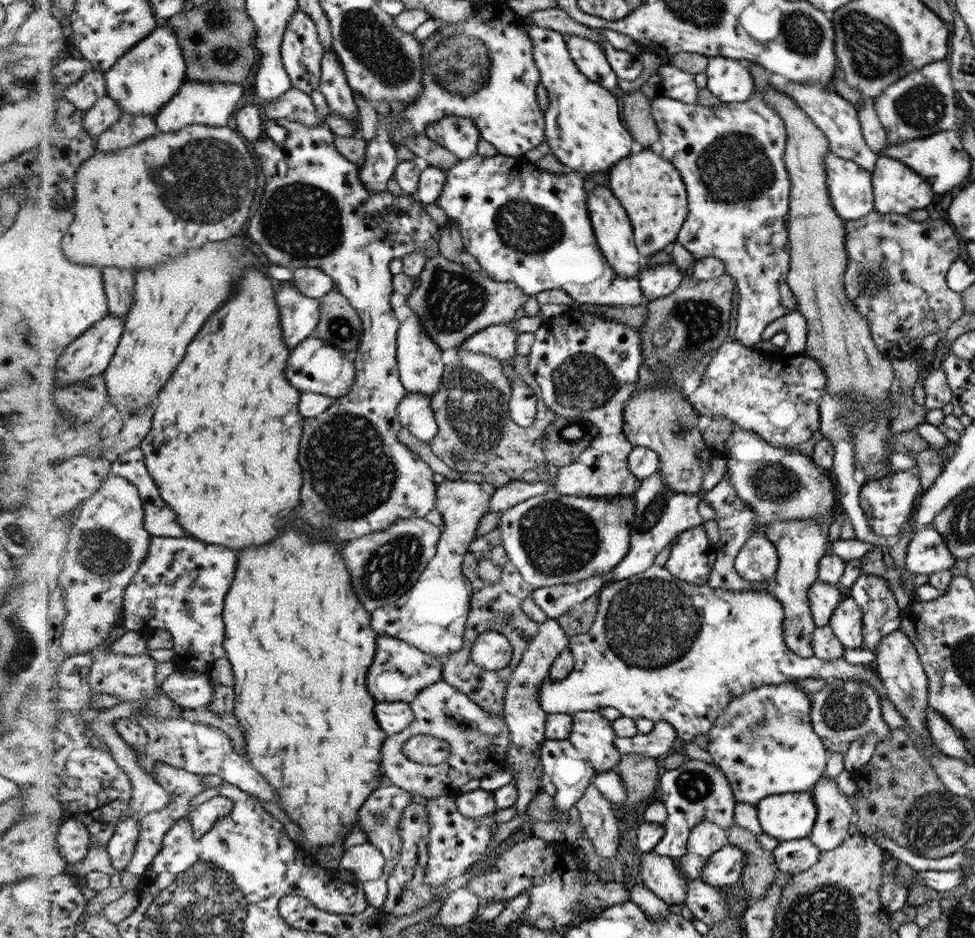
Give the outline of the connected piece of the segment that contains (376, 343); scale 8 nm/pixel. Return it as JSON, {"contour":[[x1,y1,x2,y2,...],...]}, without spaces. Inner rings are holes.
{"contour":[[289,118,277,119,278,124,287,129,287,139,284,143,274,143,269,140,265,133,263,140,254,143,254,148,257,150,257,156,263,161,263,172,266,178,265,194,258,203,257,213,252,219,251,226,248,230,248,237,252,243,259,248,259,251,264,256,264,261,267,264,278,264,290,269,298,269,302,267,312,267,322,270,324,274,330,276,333,281,334,288,338,290,350,302,350,306,358,311,362,319,362,338,358,343,358,348,350,353,355,366,354,384,351,386,347,396,334,400,332,407,325,413,308,418,308,426,304,426,304,450,300,452,300,466,304,466,304,498,300,502,298,508,298,520,302,522,310,522,312,518,312,530,318,536,324,538,332,538,332,540,344,540,344,542,352,541,363,537,365,534,374,533,376,531,388,528,388,525,394,524,407,518,424,518,434,506,437,506,436,484,432,480,434,472,428,468,426,462,422,462,418,455,410,452,408,446,404,446,398,440,398,430,400,430,399,421,399,406,403,398,407,397,407,389,399,378,399,368,396,368,396,332,398,331,398,320,391,307,391,293,394,290,394,279,390,272,390,265,396,259,403,261,404,256,412,251,424,251,429,258,440,256,437,247,439,239,440,226,432,221,430,215,420,207,420,200,416,197,416,193,403,193,402,196,394,196,388,190,385,192,372,192,368,190,363,182,359,179,359,169,344,156,334,146,334,134,328,126,327,121,318,123,316,126,306,126,301,122,292,122]]}

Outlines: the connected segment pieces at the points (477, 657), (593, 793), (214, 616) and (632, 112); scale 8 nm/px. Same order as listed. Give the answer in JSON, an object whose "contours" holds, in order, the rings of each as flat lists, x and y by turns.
{"contours":[[[483,632,472,647,472,660,484,670,495,671,504,668,513,653,510,641,499,632]],[[594,784,588,786,586,793,575,807,580,811,580,822,586,839,590,839,595,853,608,859,616,859,618,846,622,840,618,828,618,818,614,816,613,803,602,797]],[[194,536,154,537,151,552,148,553,143,568,136,575,135,581,127,588,121,623,132,631,140,631,145,627,169,630,175,638,173,649,177,652,177,656,174,660,178,663,179,669,195,667,195,670,212,672,216,661,227,656,225,610,227,596,231,593,238,572,238,556,234,550,228,550,226,546,214,546]],[[641,89,621,94,624,122,628,132,634,136,639,148,649,148,659,140,659,130,651,113,651,100]]]}

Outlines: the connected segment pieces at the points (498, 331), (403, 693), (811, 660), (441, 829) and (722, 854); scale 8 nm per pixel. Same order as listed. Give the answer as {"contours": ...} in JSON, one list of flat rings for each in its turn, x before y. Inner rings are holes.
{"contours":[[[522,306,512,321,480,330,474,337,468,338,463,345,458,346,458,349,471,350,476,354,487,354,504,362,504,371,512,369,511,360,514,355,518,355,515,346,520,336,520,333,516,333,516,329,514,329,514,321,526,316,524,311,524,306]],[[380,634,378,652,368,672,368,689,376,702,387,700,388,702,410,703,427,686,440,681,443,675,443,662,444,660,438,659,435,655,426,654,411,643,404,642,403,639]],[[654,564,643,573,604,586,598,593,596,618,590,630,569,637,568,647,573,651,575,662,573,669,562,680,552,680,548,674,537,690,539,705,547,715,572,715,612,706,634,721,639,718,648,718,654,723,668,721,676,729,679,740,694,742,699,734,708,735,726,706,744,693,792,680,839,678,869,682,882,694,883,718,890,728,907,728,905,716,888,698,882,679,872,666,848,663,844,658,829,661,814,655,802,658,792,651,783,634,782,599,764,591,734,592,707,584,696,585,672,576,665,565]],[[450,795,428,798,424,808,428,812,428,824,431,829,428,845,429,859,423,881,432,888,438,888,447,880,468,872,475,862,483,858,498,826,495,825,494,815,482,816,480,820,460,815,453,807,453,798]],[[728,843,709,856,701,872,702,881,718,888,738,884,746,864,746,851]]]}

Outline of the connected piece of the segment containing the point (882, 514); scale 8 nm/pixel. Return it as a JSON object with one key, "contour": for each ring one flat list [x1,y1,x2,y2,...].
{"contour":[[909,470,892,471,893,473,887,477,862,484,859,494,859,506,866,515,871,531,878,536,885,536,890,541,894,540,896,534,899,534,902,524,911,516,914,501,921,492,919,475,915,475]]}

